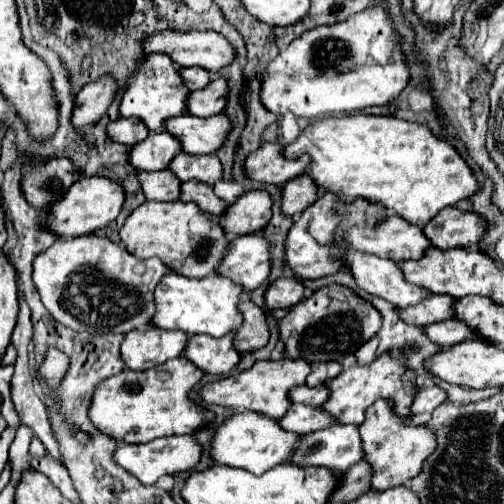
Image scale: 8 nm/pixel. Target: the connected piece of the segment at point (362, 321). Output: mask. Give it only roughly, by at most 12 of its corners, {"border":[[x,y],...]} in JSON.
{"border":[[325,286],[277,322],[285,356],[329,362],[381,328],[349,288]]}

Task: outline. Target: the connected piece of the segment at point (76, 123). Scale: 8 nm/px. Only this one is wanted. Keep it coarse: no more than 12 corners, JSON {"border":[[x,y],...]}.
{"border":[[99,78],[75,96],[73,130],[99,122],[117,84]]}

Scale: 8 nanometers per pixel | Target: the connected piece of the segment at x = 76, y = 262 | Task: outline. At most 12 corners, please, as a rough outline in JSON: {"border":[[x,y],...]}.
{"border":[[95,234],[33,258],[43,306],[75,332],[149,326],[161,276]]}

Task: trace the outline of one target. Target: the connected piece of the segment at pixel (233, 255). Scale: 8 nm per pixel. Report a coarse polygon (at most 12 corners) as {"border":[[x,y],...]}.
{"border":[[235,236],[217,274],[245,292],[269,276],[269,242]]}

